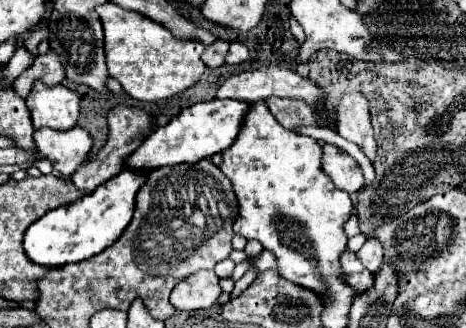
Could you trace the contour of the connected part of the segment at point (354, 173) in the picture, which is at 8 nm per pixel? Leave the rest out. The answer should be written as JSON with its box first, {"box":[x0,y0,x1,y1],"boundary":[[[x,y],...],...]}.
{"box":[323,144,363,192],"boundary":[[[325,144],[323,170],[333,184],[345,192],[359,192],[363,188],[361,166],[347,152],[333,144]]]}

